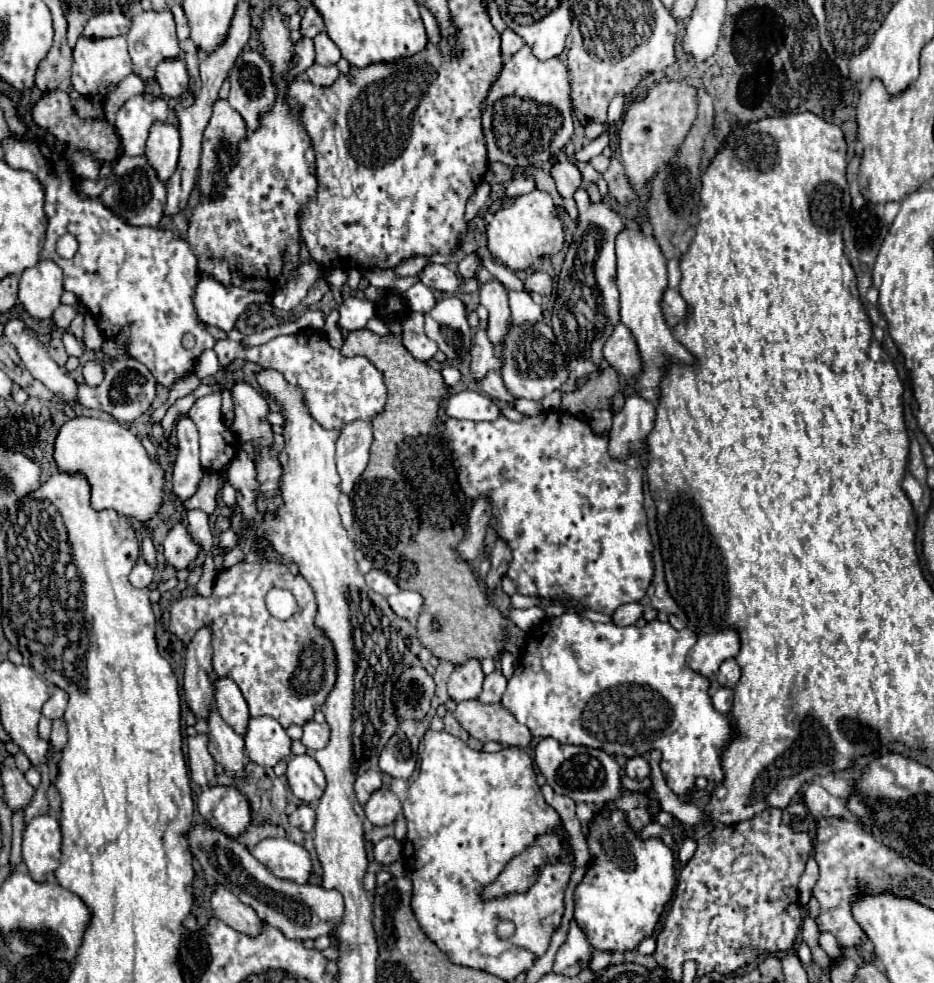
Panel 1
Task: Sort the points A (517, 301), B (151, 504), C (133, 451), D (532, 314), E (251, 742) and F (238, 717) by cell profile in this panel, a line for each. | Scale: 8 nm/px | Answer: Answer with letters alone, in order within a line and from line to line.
A D
B C
E
F

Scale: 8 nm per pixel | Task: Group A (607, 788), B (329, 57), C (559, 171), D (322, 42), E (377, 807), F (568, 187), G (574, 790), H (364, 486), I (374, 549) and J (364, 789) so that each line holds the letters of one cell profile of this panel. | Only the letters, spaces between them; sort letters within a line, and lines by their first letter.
A G
B D
C F
E
H I
J

